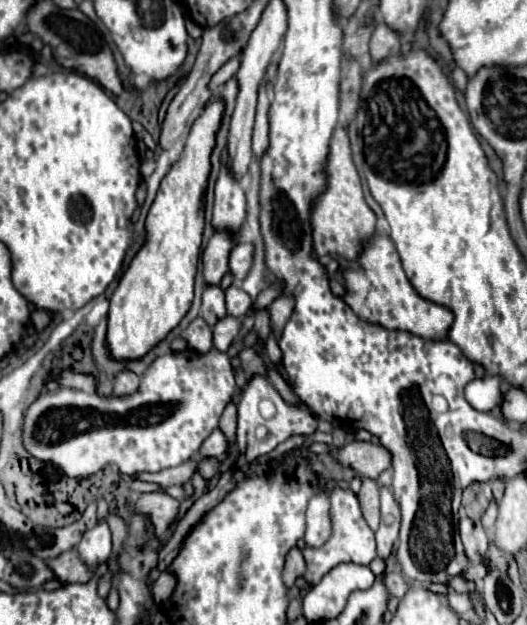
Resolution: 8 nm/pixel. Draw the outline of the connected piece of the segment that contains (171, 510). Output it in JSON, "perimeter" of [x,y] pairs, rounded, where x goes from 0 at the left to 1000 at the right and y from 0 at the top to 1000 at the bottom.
{"perimeter":[[[269,789],[254,802],[254,818],[281,821],[300,859],[311,859],[315,850],[334,837],[342,805],[315,789]]]}

